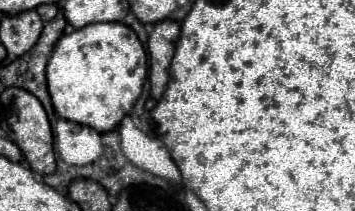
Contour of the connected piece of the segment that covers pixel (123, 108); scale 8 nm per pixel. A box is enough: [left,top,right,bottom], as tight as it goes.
[47,22,147,134]

